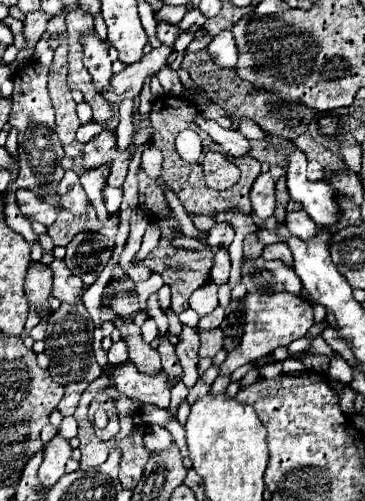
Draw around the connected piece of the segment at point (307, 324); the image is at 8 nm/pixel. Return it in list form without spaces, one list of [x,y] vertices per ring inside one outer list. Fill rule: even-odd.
[[[291,292],[275,294],[247,294],[245,296],[245,328],[239,346],[221,364],[221,376],[235,372],[239,366],[261,360],[279,346],[287,346],[297,338],[303,338],[313,326],[313,308],[301,296]]]

